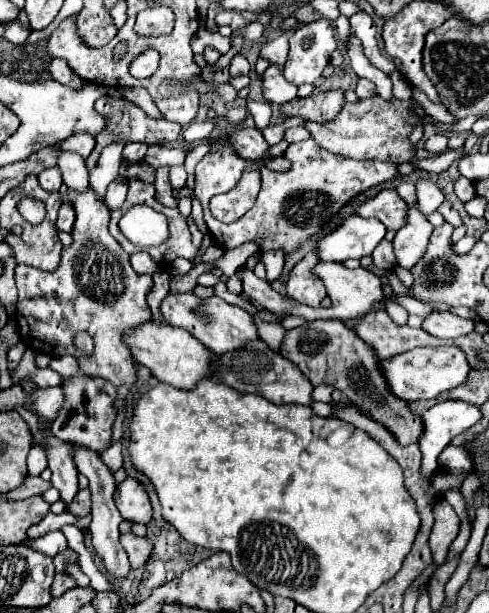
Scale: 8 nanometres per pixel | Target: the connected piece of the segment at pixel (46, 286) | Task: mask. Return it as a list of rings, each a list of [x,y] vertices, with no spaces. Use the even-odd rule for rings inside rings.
[[[92,187],[84,193],[68,189],[68,199],[74,205],[76,221],[70,233],[72,245],[62,249],[62,267],[58,265],[54,271],[40,271],[26,265],[16,267],[18,333],[38,353],[50,357],[78,357],[84,373],[100,376],[115,387],[124,384],[131,388],[136,381],[136,369],[132,355],[120,341],[120,333],[124,333],[128,325],[140,325],[140,321],[152,317],[146,303],[152,277],[140,275],[130,267],[130,255],[108,231],[110,209]],[[80,331],[88,331],[96,343],[96,351],[88,359],[72,345],[74,333]]]

